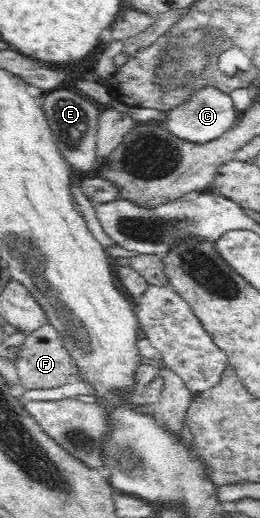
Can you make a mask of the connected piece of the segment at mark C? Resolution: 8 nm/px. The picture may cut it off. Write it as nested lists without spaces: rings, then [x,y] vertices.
[[[209,86],[208,89],[200,89],[200,93],[194,93],[182,105],[168,110],[168,117],[161,125],[178,140],[187,141],[189,144],[200,144],[206,143],[230,129],[237,120],[238,114],[239,112],[231,106],[227,93]]]

